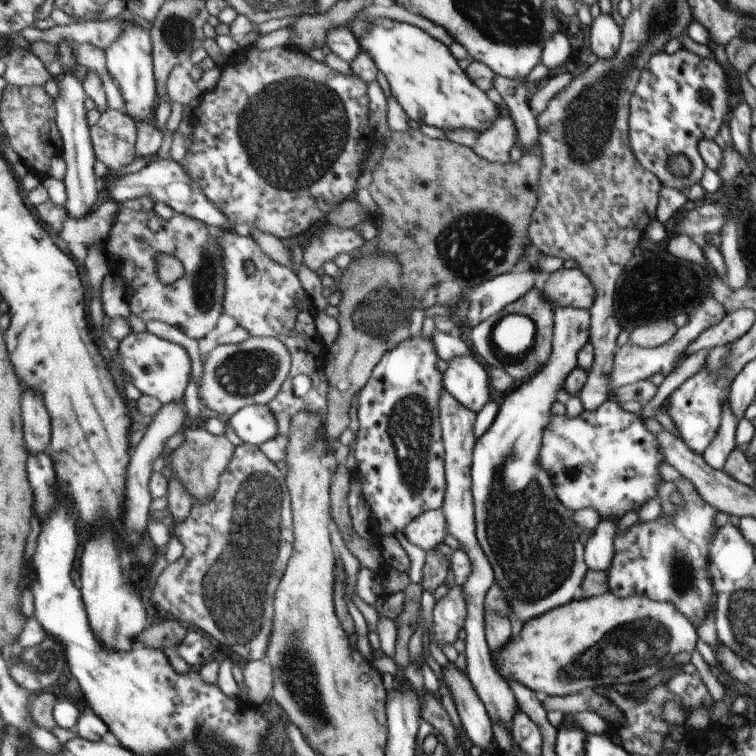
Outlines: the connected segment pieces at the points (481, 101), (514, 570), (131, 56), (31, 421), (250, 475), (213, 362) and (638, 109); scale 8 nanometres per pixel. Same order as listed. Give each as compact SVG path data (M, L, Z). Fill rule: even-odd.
M359 13L347 28L355 36L357 46L367 54L369 60L373 60L375 70L384 75L391 96L397 100L408 120L441 131L465 128L481 133L499 116L497 106L467 78L466 72L457 66L449 50L423 30L389 18L368 19L359 16Z
M561 306L552 308L551 352L547 362L535 376L516 385L506 395L491 426L481 437L476 438L472 449L469 474L474 534L487 562L493 567L494 584L499 584L503 590L505 602L511 610L511 625L515 620L518 625L525 624L531 618L537 618L569 602L579 588L583 574L587 572L583 562L584 546L579 542L582 535L571 520L571 512L555 496L549 474L537 464L537 460L542 446L543 428L547 426L549 416L552 416L551 404L557 401L557 392L563 389L565 376L575 368L579 348L588 340L589 320L589 314L584 309Z
M125 24L121 26L121 34L106 51L107 68L117 80L119 89L127 102L127 112L139 122L155 121L155 110L159 103L158 87L154 72L154 47L149 30L141 28L139 24Z
M27 390L23 396L23 418L27 430L27 448L31 450L31 454L47 452L53 438L51 418L43 406L43 398L33 390Z
M240 444L228 470L223 472L219 490L209 502L194 502L189 518L174 524L174 534L183 545L180 558L160 574L153 592L154 607L169 612L176 620L187 622L211 635L221 645L247 661L264 659L271 632L271 602L275 586L291 555L293 538L291 510L284 476L256 445Z
M250 337L237 344L217 345L205 358L198 398L219 415L233 417L250 405L267 405L287 378L290 356L273 337Z
M684 47L674 54L661 51L651 56L630 98L629 138L635 159L655 174L659 182L674 190L697 187L705 166L698 153L699 140L713 140L722 120L728 118L733 106L742 100L737 86L738 80L733 80L733 83L727 80L713 57L699 58ZM701 94L707 98L701 100ZM675 154L681 154L688 160L691 169L687 176L676 176L667 171L668 158Z

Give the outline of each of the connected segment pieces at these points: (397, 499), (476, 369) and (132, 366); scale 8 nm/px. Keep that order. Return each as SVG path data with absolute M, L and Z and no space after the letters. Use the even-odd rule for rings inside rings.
M413 336L383 354L381 361L374 367L369 381L358 393L357 432L355 433L355 475L360 483L361 495L369 506L373 518L381 524L383 535L401 532L416 517L429 510L441 508L445 497L445 451L441 448L439 436L439 410L437 402L441 396L441 372L435 368L437 362L433 344L429 336Z
M455 356L447 360L447 368L443 371L443 388L447 393L467 410L473 413L483 409L489 400L489 384L487 374L471 356Z
M151 332L129 334L118 346L119 364L131 380L131 384L143 395L156 398L161 404L175 404L183 400L185 390L191 380L191 356L189 352L175 344L159 338Z

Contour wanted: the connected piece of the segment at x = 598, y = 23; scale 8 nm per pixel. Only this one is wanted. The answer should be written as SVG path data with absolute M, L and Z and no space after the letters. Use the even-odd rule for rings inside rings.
M599 14L592 20L589 28L589 48L597 59L610 58L620 42L620 28L610 15Z

